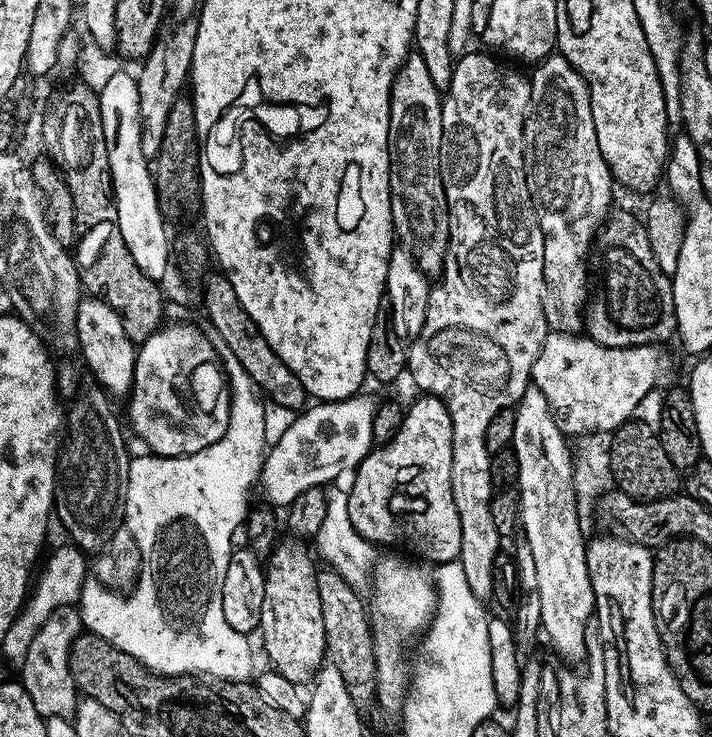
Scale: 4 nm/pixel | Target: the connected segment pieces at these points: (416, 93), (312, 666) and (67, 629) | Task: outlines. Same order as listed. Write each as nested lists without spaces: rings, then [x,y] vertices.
[[[412,50],[409,51],[408,57],[402,62],[402,66],[397,68],[396,77],[392,83],[392,93],[390,94],[390,130],[388,131],[388,161],[390,162],[390,194],[392,195],[392,231],[394,233],[395,239],[399,241],[403,247],[407,248],[410,255],[416,260],[417,266],[420,267],[421,271],[425,274],[439,274],[444,271],[444,256],[448,253],[448,203],[444,197],[444,183],[440,177],[440,143],[442,142],[442,96],[441,93],[434,86],[434,82],[430,78],[430,70],[426,70],[426,62],[422,62],[420,53]]]
[[[287,538],[288,540],[281,539],[279,541],[279,543],[277,543],[276,547],[274,548],[273,552],[272,552],[272,556],[269,557],[269,559],[266,561],[266,571],[264,574],[264,578],[265,578],[265,598],[262,601],[262,612],[261,612],[261,622],[260,622],[260,627],[258,629],[259,635],[264,635],[264,652],[266,655],[268,655],[268,660],[271,665],[271,667],[278,673],[278,674],[282,674],[282,678],[290,678],[290,682],[294,682],[295,684],[304,686],[307,685],[309,683],[309,681],[311,681],[313,679],[313,677],[315,677],[316,673],[320,671],[322,665],[325,663],[326,660],[326,638],[324,637],[324,627],[322,626],[322,601],[319,600],[318,598],[318,582],[316,581],[316,573],[318,571],[318,564],[317,561],[314,559],[313,556],[313,560],[312,561],[312,556],[310,553],[308,553],[308,548],[306,545],[307,543],[301,542],[299,539],[296,538]]]
[[[75,607],[59,608],[46,623],[34,634],[34,642],[30,642],[30,650],[19,669],[19,679],[24,685],[26,694],[30,694],[30,702],[34,702],[34,710],[45,718],[49,716],[71,717],[78,703],[78,689],[68,669],[68,647],[80,636],[82,621]]]

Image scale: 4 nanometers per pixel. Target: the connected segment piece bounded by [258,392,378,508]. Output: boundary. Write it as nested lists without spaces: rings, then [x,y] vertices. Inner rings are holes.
[[[359,392],[344,400],[321,401],[303,409],[294,423],[286,430],[280,440],[269,447],[260,469],[258,488],[264,491],[265,501],[276,508],[287,508],[294,498],[306,490],[325,487],[344,472],[355,468],[368,456],[374,446],[373,424],[377,399]]]

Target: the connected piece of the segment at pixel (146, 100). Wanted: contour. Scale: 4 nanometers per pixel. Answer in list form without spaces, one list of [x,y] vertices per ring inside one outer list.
[[[189,18],[175,25],[172,36],[161,35],[152,47],[152,53],[144,57],[142,67],[136,76],[138,86],[138,118],[142,134],[142,154],[149,162],[155,161],[162,146],[162,134],[166,134],[166,118],[170,118],[170,106],[181,99],[183,90],[190,80],[192,59],[194,58],[194,38],[196,20]]]

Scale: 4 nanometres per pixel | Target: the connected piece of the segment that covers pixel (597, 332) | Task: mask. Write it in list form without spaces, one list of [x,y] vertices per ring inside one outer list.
[[[624,220],[617,228],[611,222],[605,223],[594,237],[594,248],[604,255],[604,296],[597,300],[595,297],[586,308],[586,332],[590,339],[611,348],[633,348],[639,344],[660,346],[663,340],[673,339],[676,315],[672,277],[661,270],[658,262],[654,262],[654,250],[650,250],[650,238],[643,223]]]

